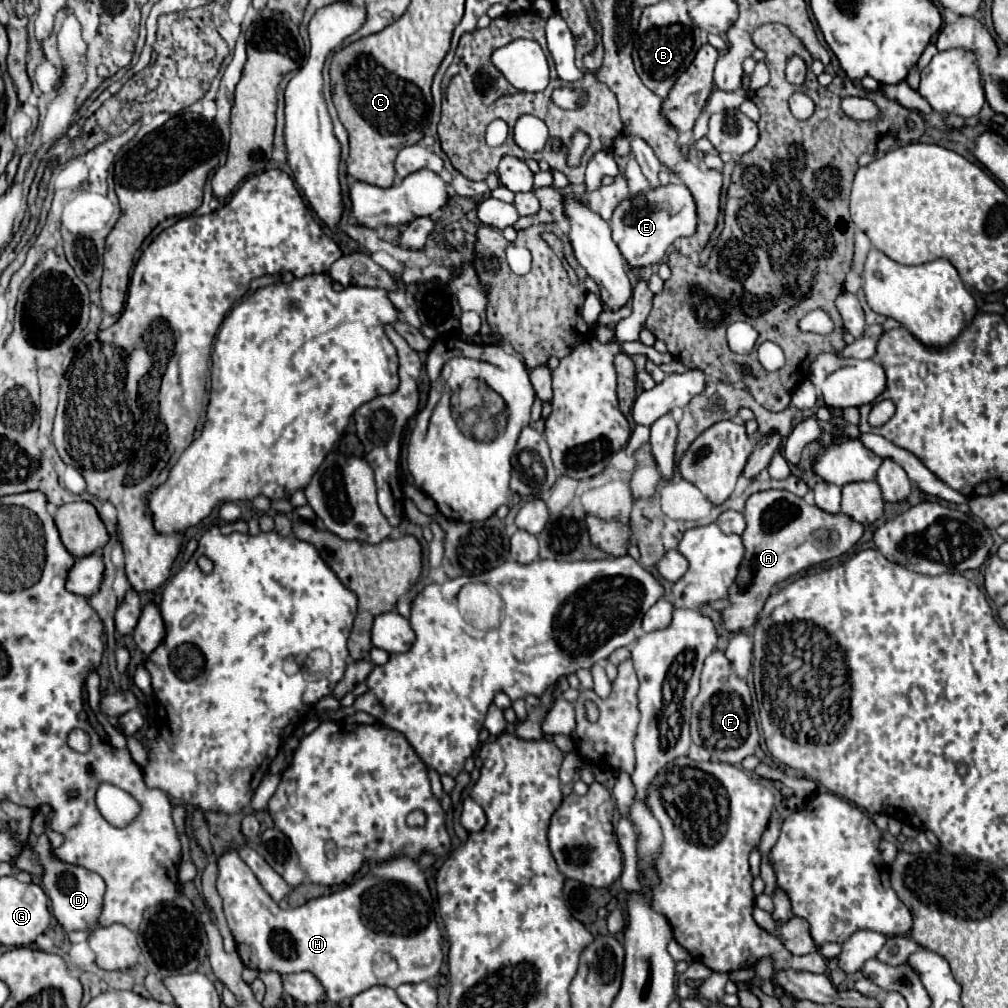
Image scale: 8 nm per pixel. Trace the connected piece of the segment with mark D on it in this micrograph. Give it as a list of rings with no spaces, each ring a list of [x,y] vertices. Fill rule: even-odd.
[[[29,837],[25,841],[25,845],[29,849],[33,849],[33,853],[37,855],[37,861],[43,867],[41,887],[47,893],[47,897],[51,899],[53,915],[63,925],[63,929],[77,931],[77,929],[97,927],[97,917],[101,913],[101,903],[103,903],[103,895],[105,895],[105,881],[101,879],[101,875],[97,875],[95,871],[89,871],[85,867],[71,865],[71,863],[57,859],[53,855],[53,847],[51,847],[49,837],[35,837],[35,843],[33,843],[33,837]]]

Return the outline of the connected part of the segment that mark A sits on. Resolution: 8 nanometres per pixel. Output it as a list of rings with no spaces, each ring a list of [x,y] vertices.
[[[779,489],[753,493],[747,499],[743,515],[747,519],[747,527],[743,531],[745,557],[735,583],[727,591],[731,605],[721,611],[723,625],[729,633],[749,629],[757,623],[763,603],[777,581],[783,581],[809,565],[843,555],[861,539],[865,531],[865,525],[849,519],[849,515],[829,515],[817,505],[809,505],[801,497]]]

